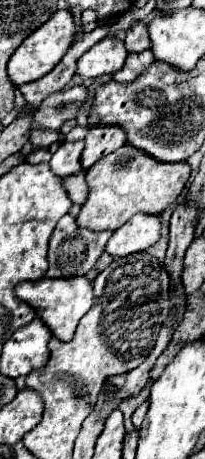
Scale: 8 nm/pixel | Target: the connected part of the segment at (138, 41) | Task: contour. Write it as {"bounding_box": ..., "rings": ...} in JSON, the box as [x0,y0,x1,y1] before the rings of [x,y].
{"bounding_box":[125,22,151,52],"rings":[[[135,22],[135,24],[131,24],[131,28],[127,30],[125,46],[127,46],[129,52],[143,52],[143,50],[151,48],[149,34],[147,34],[147,26],[145,26],[143,22]]]}

